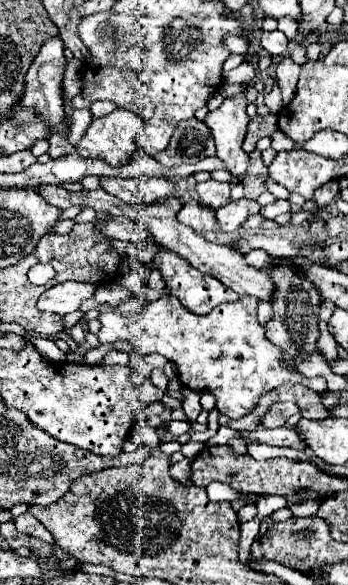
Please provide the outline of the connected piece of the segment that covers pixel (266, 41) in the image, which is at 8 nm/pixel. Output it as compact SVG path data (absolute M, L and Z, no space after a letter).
M263 31L261 33L261 47L271 55L283 55L287 51L289 39L281 31Z

